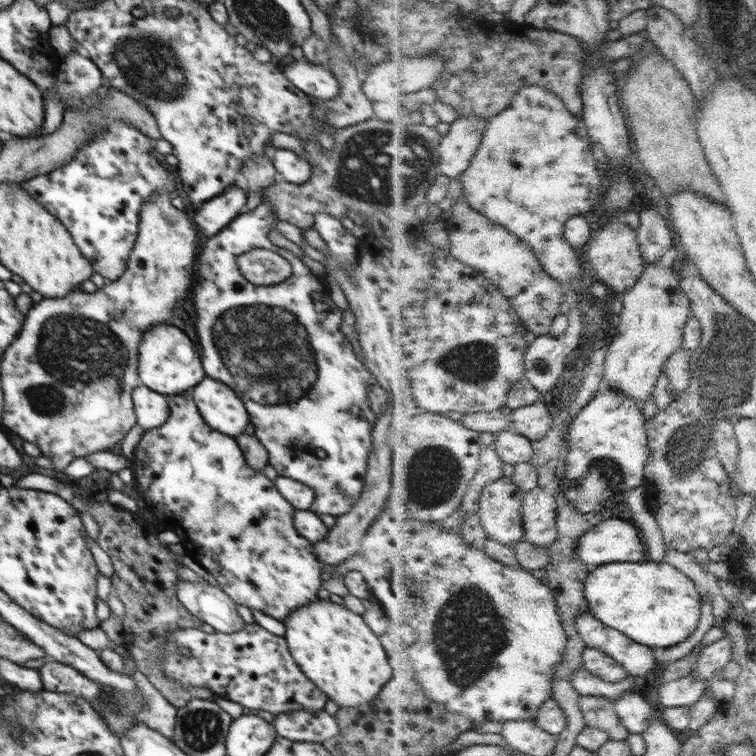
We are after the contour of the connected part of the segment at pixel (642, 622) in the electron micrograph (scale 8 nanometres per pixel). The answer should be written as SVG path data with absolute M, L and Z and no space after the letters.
M668 561L618 563L594 568L587 582L591 612L611 628L622 630L641 644L676 647L695 635L703 619L702 591L683 570Z

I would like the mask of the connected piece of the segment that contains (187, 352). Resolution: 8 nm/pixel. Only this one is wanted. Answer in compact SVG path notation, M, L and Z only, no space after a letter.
M155 324L143 332L138 347L138 360L137 373L141 384L154 392L179 395L204 380L204 368L196 346L185 332L173 324Z

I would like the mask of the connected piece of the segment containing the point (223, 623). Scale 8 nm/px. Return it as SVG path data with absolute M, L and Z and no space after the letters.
M182 582L178 584L178 599L180 603L197 616L203 623L209 624L216 632L232 634L244 629L246 623L238 615L236 604L218 587L211 586L206 582Z

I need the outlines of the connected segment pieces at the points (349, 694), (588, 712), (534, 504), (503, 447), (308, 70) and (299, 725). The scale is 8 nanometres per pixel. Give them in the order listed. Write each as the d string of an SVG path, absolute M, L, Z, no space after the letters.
M318 598L294 610L285 620L284 628L286 644L300 670L339 708L358 707L374 700L393 675L393 666L389 664L389 657L379 637L368 628L362 615L348 610L344 605Z
M583 695L581 698L587 726L600 728L610 734L614 740L628 740L630 729L620 719L615 701L605 696Z
M542 485L527 492L524 520L527 529L524 541L530 541L535 546L551 547L560 538L559 501Z
M513 427L504 429L496 433L495 436L494 447L503 462L518 465L534 459L535 447L533 441Z
M290 59L285 65L282 72L311 99L326 101L338 97L340 85L329 68L297 59Z
M293 711L290 713L274 714L274 721L270 724L276 729L276 732L284 738L298 742L322 743L324 740L330 740L332 736L339 734L339 724L334 716L322 711Z

